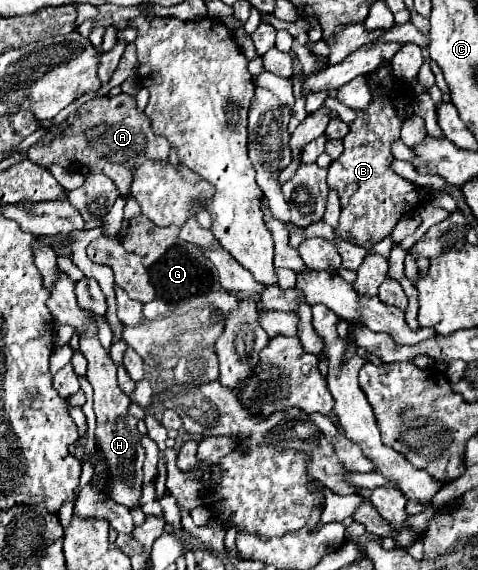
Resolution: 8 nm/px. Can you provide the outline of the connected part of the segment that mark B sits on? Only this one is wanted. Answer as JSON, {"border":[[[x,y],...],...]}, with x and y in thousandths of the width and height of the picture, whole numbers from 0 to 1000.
{"border":[[[824,139],[816,149],[808,149],[808,160],[799,167],[778,170],[770,191],[745,195],[745,209],[732,216],[732,230],[715,244],[720,268],[686,293],[682,321],[707,339],[715,360],[711,395],[703,409],[711,419],[736,423],[741,430],[753,430],[762,437],[774,437],[782,426],[816,412],[816,405],[841,381],[862,377],[887,356],[887,349],[879,346],[879,328],[828,307],[828,300],[820,296],[820,251],[837,244],[837,223],[845,216],[833,198],[828,177],[862,174],[858,163],[862,156],[849,146]]]}

